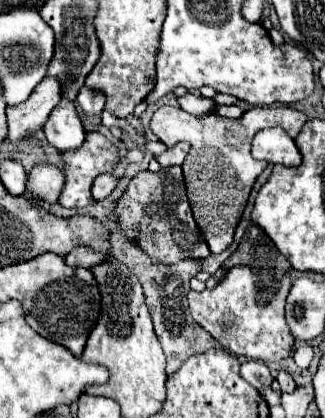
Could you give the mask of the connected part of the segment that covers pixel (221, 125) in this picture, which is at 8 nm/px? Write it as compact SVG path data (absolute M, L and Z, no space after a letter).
M161 106L155 110L153 118L151 118L151 132L167 146L167 148L173 148L177 142L185 140L191 144L191 150L183 162L183 176L185 176L185 186L187 186L187 198L189 198L189 204L191 204L191 210L193 210L193 216L195 216L195 222L199 226L199 230L203 232L209 248L213 254L221 254L223 250L229 248L229 244L233 242L233 234L235 234L235 228L237 228L237 222L245 210L245 204L247 204L247 198L249 198L249 192L257 180L257 176L267 168L267 162L261 162L261 160L255 160L249 152L251 148L251 140L253 136L263 130L263 128L269 128L269 126L279 126L283 128L291 138L295 138L301 130L301 126L305 124L307 116L299 110L293 110L293 108L277 108L277 106L255 106L255 108L249 108L241 118L233 120L233 118L223 118L219 114L205 114L205 116L191 116L187 114L183 108L179 106Z

